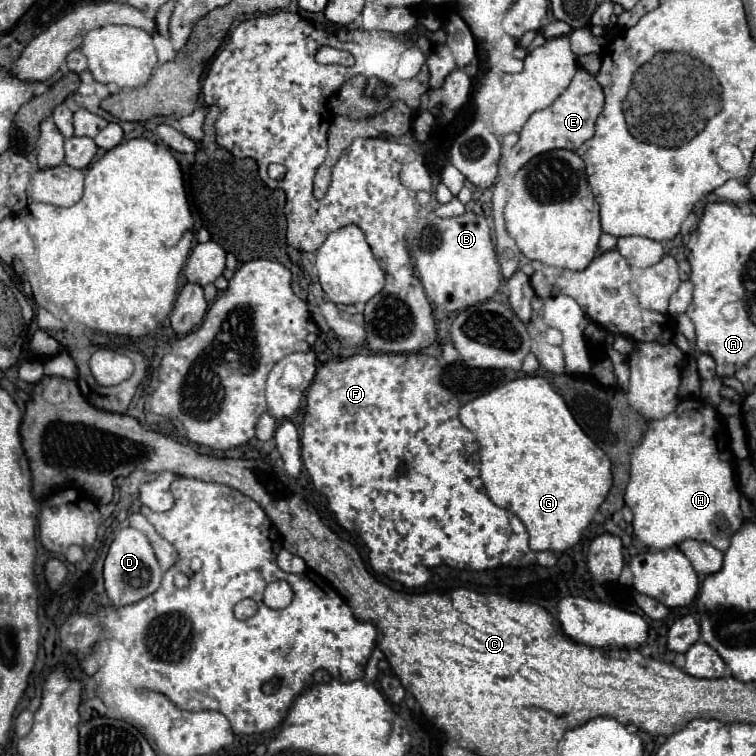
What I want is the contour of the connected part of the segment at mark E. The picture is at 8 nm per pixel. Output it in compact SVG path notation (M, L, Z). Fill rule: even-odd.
M578 70L576 76L572 78L570 86L544 110L534 112L528 122L524 124L522 132L520 132L520 140L516 142L516 146L512 148L510 156L506 158L506 172L508 174L516 174L530 158L548 152L548 150L556 150L556 148L566 148L566 150L578 150L586 140L590 140L594 136L594 122L600 116L604 106L604 94L600 84L596 82L596 78L592 74L588 74L586 70Z

